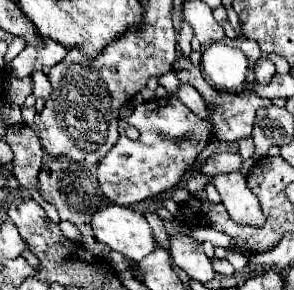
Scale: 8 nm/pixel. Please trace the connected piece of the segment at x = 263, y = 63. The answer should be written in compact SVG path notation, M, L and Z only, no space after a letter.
M259 58L255 64L255 80L259 84L267 84L275 74L275 64L269 58Z

